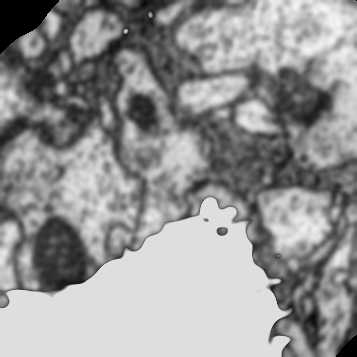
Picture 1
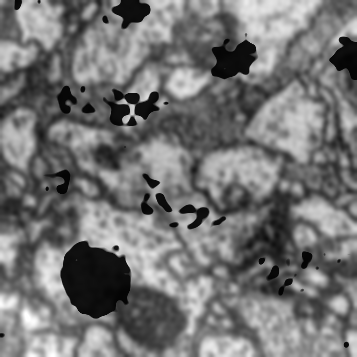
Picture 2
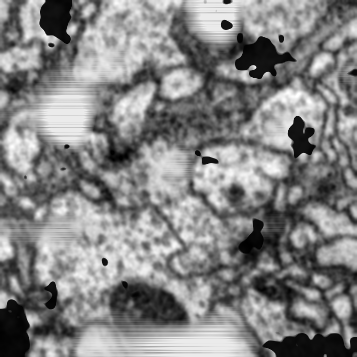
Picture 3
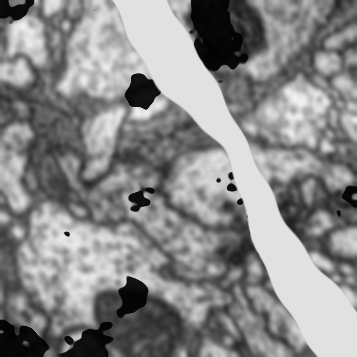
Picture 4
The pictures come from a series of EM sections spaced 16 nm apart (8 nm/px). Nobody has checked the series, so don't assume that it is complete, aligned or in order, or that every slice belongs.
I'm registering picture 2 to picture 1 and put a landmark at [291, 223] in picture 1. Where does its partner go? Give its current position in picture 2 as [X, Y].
[289, 130]

